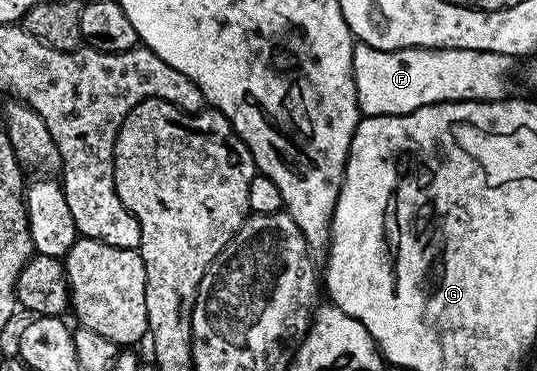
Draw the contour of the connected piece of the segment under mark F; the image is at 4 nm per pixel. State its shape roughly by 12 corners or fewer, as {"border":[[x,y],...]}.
{"border":[[352,48],[364,117],[505,98],[513,56]]}

